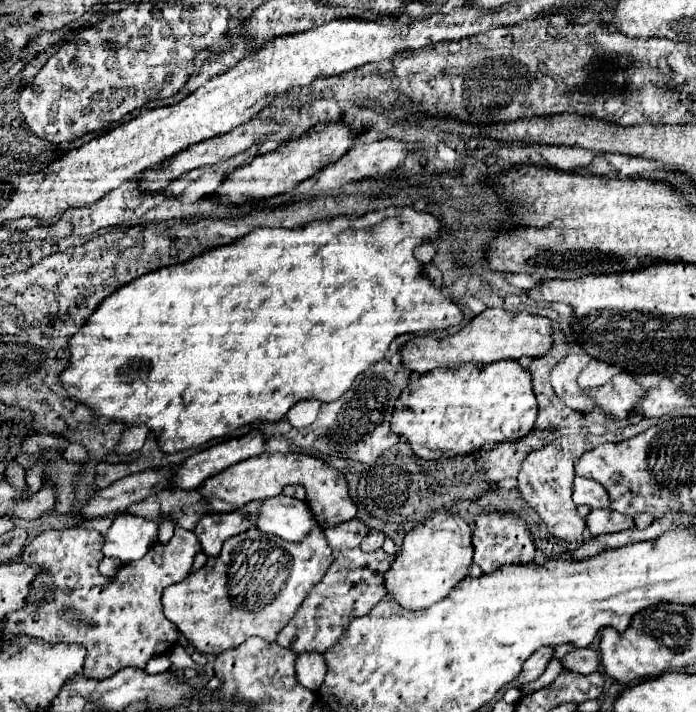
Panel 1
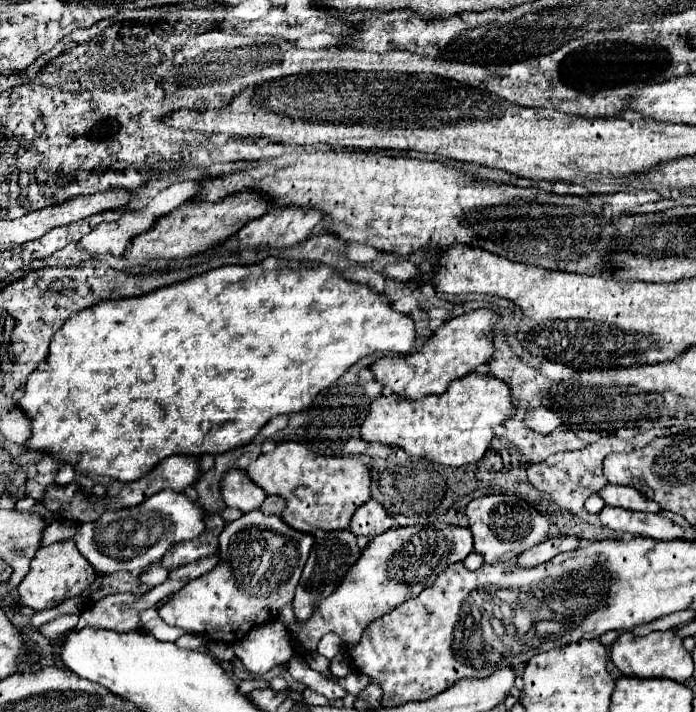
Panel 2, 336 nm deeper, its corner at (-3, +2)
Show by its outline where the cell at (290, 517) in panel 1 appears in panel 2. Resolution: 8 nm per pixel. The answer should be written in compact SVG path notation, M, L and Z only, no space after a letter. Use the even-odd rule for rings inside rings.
M227 469L221 479L221 495L229 507L241 509L243 513L259 509L263 499L267 497L263 489L259 489L243 469Z

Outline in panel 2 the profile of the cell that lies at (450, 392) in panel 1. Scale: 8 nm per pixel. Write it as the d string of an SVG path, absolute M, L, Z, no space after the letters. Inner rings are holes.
M475 373L451 383L443 395L427 395L419 401L381 395L369 405L369 413L361 425L363 441L395 445L411 457L429 459L447 467L477 463L491 443L493 427L505 423L515 413L509 385L491 375L479 377Z

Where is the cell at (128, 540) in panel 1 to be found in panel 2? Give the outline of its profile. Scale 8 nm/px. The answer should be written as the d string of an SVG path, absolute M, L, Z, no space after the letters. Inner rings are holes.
M163 489L151 495L137 507L123 511L105 511L97 521L77 527L73 537L81 555L95 567L99 575L109 575L115 571L139 573L167 553L167 549L181 541L197 539L205 531L203 507L183 493Z

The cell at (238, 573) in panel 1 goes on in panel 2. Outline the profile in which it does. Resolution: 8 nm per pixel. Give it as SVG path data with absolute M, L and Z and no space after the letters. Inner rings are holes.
M259 509L245 513L223 529L219 537L221 561L217 567L177 591L157 613L173 627L217 643L235 645L253 627L277 619L281 607L293 601L311 543L311 535L287 527L279 515L267 515Z

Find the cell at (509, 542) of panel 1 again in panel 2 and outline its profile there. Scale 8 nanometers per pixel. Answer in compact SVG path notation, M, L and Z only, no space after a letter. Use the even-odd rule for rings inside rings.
M515 495L477 497L467 505L467 517L475 541L475 551L481 553L485 557L485 563L489 565L515 559L527 547L545 541L549 531L549 521L539 511L535 511L527 501Z

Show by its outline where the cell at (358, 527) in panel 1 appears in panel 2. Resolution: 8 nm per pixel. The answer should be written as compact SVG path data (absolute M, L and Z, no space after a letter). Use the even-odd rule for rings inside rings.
M373 499L355 511L353 521L351 521L351 533L353 535L375 537L391 527L393 527L393 517L389 517L385 507Z

